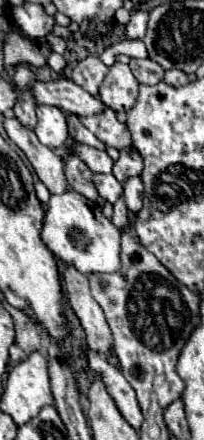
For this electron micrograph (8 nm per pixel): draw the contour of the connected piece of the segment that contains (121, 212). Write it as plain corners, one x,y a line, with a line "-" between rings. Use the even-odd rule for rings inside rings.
118,199
118,201
114,203
112,223
114,223
118,229
122,229
122,227
126,227
126,225
128,225
128,209
126,209
126,205
124,205
124,201
122,201
122,199

